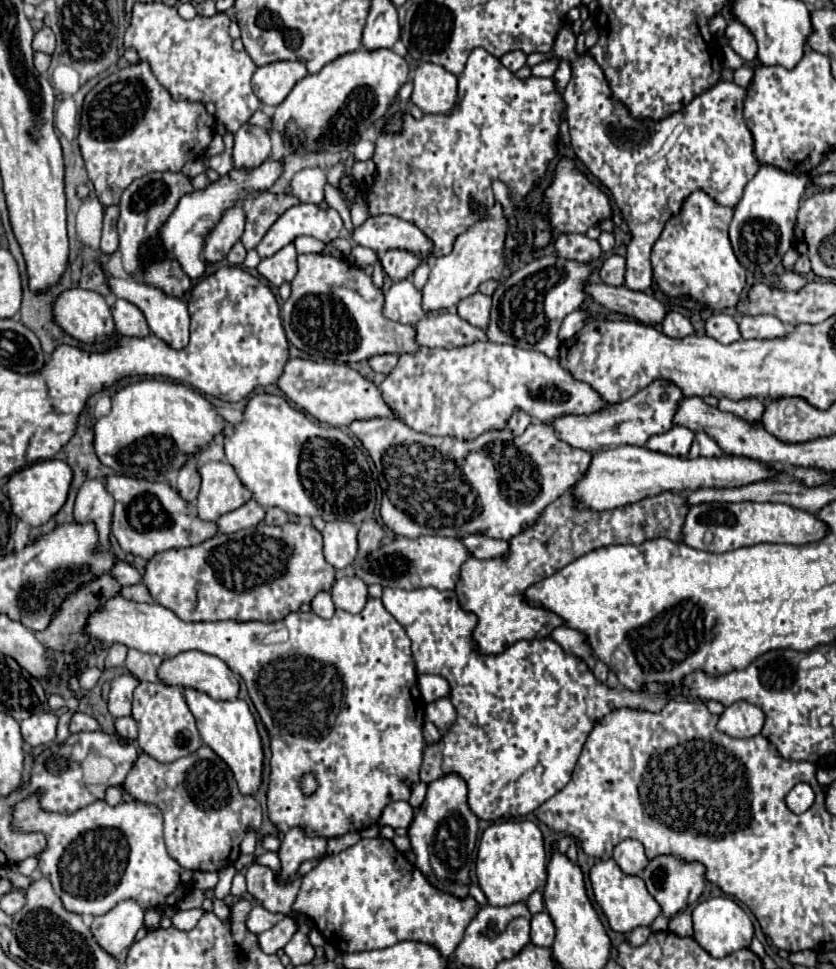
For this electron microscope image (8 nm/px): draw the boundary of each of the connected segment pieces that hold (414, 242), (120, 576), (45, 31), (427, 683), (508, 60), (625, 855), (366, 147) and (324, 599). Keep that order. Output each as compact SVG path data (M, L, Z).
M372 216L360 228L354 228L352 240L360 246L372 248L378 254L388 250L406 250L422 260L430 258L434 244L414 224L396 216Z
M116 562L114 572L110 572L122 586L134 586L142 582L142 576L138 574L136 568L132 568L128 562Z
M44 26L42 30L36 32L34 42L32 42L32 48L34 48L36 52L44 52L44 54L52 56L52 52L54 52L54 42L56 42L54 32L50 32L50 28Z
M422 674L422 676L418 676L418 686L420 686L422 698L426 702L434 702L434 700L450 694L450 686L448 686L448 682L442 676Z
M508 52L506 56L500 58L500 62L502 62L510 72L518 72L522 66L526 66L526 54L524 54L524 52Z
M622 840L614 848L614 856L612 858L620 866L620 870L624 874L630 874L630 876L642 874L642 870L648 864L648 858L644 854L644 848L642 848L642 844L638 840Z
M360 140L356 144L356 152L354 152L354 158L356 160L368 160L368 158L372 158L372 154L374 154L374 142Z
M320 592L320 594L310 602L310 606L312 606L312 612L318 614L318 616L322 616L322 618L330 618L330 616L334 616L334 612L336 612L336 606L334 606L334 602L332 602L330 592Z

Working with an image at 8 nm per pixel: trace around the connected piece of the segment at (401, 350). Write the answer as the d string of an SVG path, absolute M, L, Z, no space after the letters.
M302 254L298 256L298 274L290 282L292 294L282 306L282 324L286 330L286 338L298 350L310 354L312 358L334 360L338 364L362 362L370 360L380 354L416 354L420 344L416 342L416 328L412 324L398 324L386 320L382 316L384 292L378 288L372 278L362 270L356 268L346 258L336 258L330 254Z

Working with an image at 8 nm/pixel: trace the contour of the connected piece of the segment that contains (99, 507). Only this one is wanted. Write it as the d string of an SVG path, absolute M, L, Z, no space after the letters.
M101 478L86 480L76 496L76 508L80 512L74 512L76 520L94 520L98 524L98 534L102 536L102 544L110 548L110 518L114 508L114 498L106 490L106 484Z

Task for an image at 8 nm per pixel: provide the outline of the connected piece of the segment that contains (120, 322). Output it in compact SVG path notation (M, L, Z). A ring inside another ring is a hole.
M116 300L116 304L112 306L112 316L120 336L146 338L150 334L144 314L128 300Z

